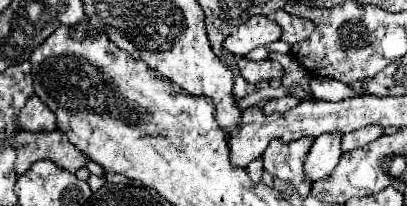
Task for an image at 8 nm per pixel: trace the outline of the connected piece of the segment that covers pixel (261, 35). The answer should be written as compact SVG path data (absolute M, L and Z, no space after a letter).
M253 16L245 24L241 24L231 36L225 38L223 50L231 52L237 58L243 58L257 46L279 40L279 36L281 36L281 28L273 20L265 16Z

